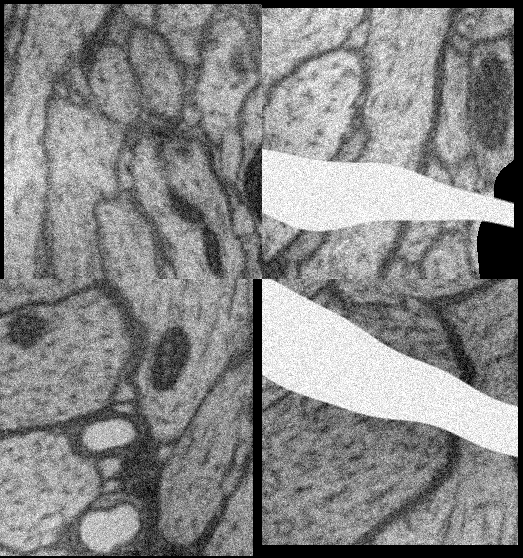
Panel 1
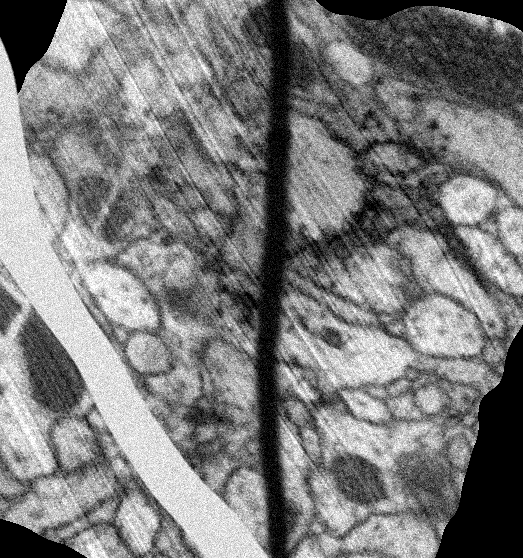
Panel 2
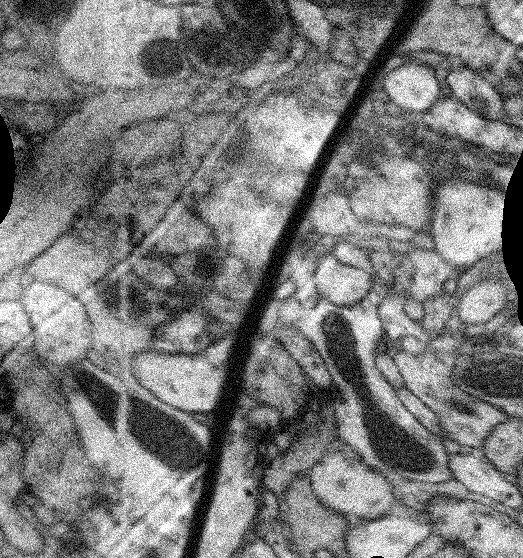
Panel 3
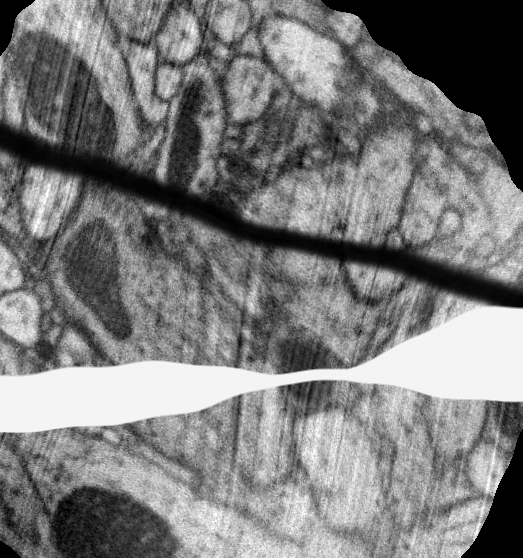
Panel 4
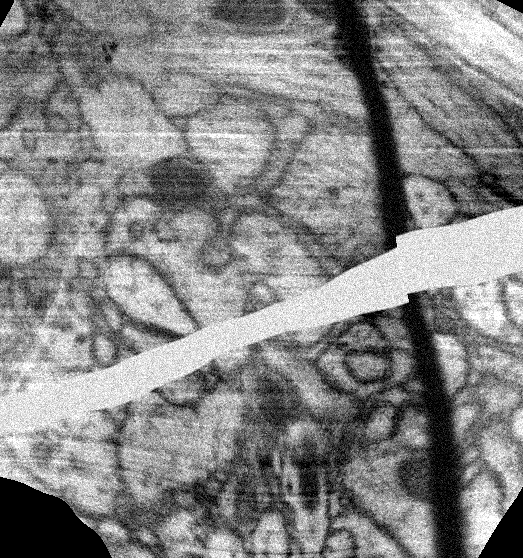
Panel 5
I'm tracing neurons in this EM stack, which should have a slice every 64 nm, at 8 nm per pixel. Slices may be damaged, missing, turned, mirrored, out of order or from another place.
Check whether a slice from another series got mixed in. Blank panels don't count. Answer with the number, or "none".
1

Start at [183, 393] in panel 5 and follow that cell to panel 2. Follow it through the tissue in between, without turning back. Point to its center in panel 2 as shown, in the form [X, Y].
[148, 354]

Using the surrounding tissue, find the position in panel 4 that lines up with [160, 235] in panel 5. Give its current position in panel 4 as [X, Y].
[337, 322]

